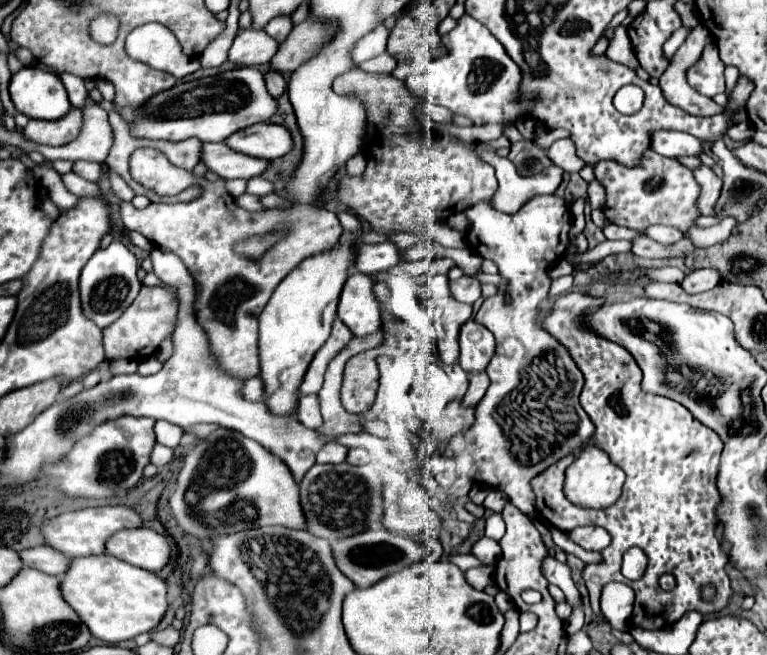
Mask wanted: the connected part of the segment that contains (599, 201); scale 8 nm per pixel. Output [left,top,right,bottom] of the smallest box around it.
[588,180,606,208]

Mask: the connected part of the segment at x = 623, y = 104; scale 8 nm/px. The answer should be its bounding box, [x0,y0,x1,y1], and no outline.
[613,85,644,115]

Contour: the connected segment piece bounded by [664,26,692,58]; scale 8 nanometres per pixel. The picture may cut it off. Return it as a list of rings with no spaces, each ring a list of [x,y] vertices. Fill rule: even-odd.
[[[682,26],[682,28],[678,30],[678,34],[672,34],[672,36],[666,40],[666,44],[664,44],[666,58],[672,58],[672,56],[674,56],[674,50],[678,50],[678,46],[680,46],[680,44],[686,40],[686,36],[690,34],[690,30],[692,30],[692,28]]]

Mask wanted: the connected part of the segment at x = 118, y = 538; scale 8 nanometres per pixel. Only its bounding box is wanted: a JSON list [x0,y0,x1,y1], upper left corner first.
[106,528,172,572]

